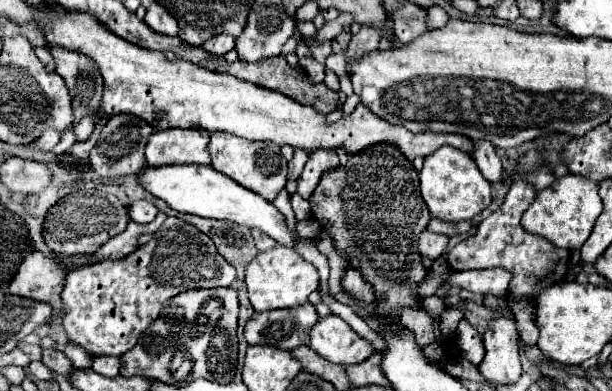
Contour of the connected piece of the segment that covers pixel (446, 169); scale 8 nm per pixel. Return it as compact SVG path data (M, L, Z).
M440 147L424 159L424 167L420 171L420 191L432 217L450 223L472 219L492 203L490 183L482 177L474 159L454 147Z

